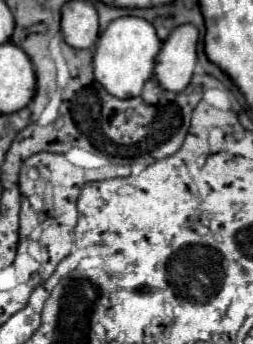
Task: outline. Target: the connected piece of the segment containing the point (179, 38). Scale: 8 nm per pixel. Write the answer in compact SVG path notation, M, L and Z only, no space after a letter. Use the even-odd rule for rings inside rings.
M178 25L162 43L154 65L154 75L162 89L176 93L186 89L196 65L196 43L198 29L194 25Z

